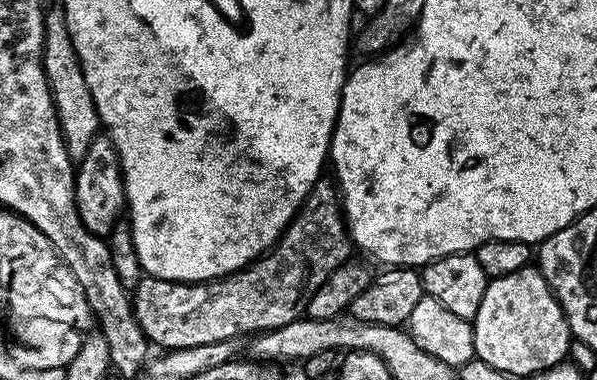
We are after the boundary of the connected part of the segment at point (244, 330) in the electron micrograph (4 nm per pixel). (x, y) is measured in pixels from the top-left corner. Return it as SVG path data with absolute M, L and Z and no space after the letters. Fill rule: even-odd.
M320 178L273 248L246 268L241 268L231 276L221 276L219 280L199 280L197 284L143 275L139 285L132 291L136 322L149 343L154 346L159 344L162 350L208 346L233 336L249 337L251 334L271 332L273 328L288 326L293 320L303 319L308 302L312 302L316 290L320 290L330 275L351 256L352 241L342 214L340 189L333 179Z

